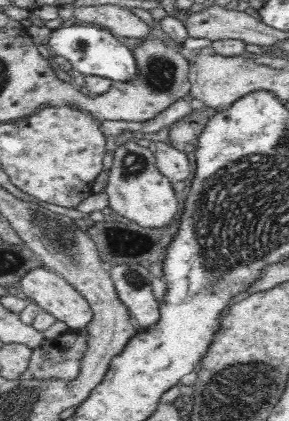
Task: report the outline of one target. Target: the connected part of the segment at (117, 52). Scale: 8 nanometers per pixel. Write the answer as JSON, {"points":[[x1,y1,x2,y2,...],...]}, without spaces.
{"points":[[73,24,58,27,49,34,49,43,58,56,63,56,72,65,73,70,83,75,96,75,111,81,126,82,136,78,136,61,130,50,129,42,114,36,108,29,96,25]]}

